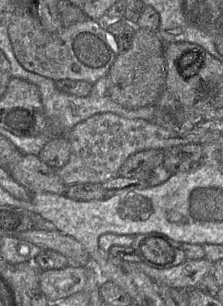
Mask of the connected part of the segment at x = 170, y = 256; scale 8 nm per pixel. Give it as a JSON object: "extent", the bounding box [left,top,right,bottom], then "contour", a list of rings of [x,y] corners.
{"extent":[131,233,185,269],"contour":[[[160,233],[138,234],[131,247],[139,262],[157,269],[177,266],[185,261],[181,243]]]}

